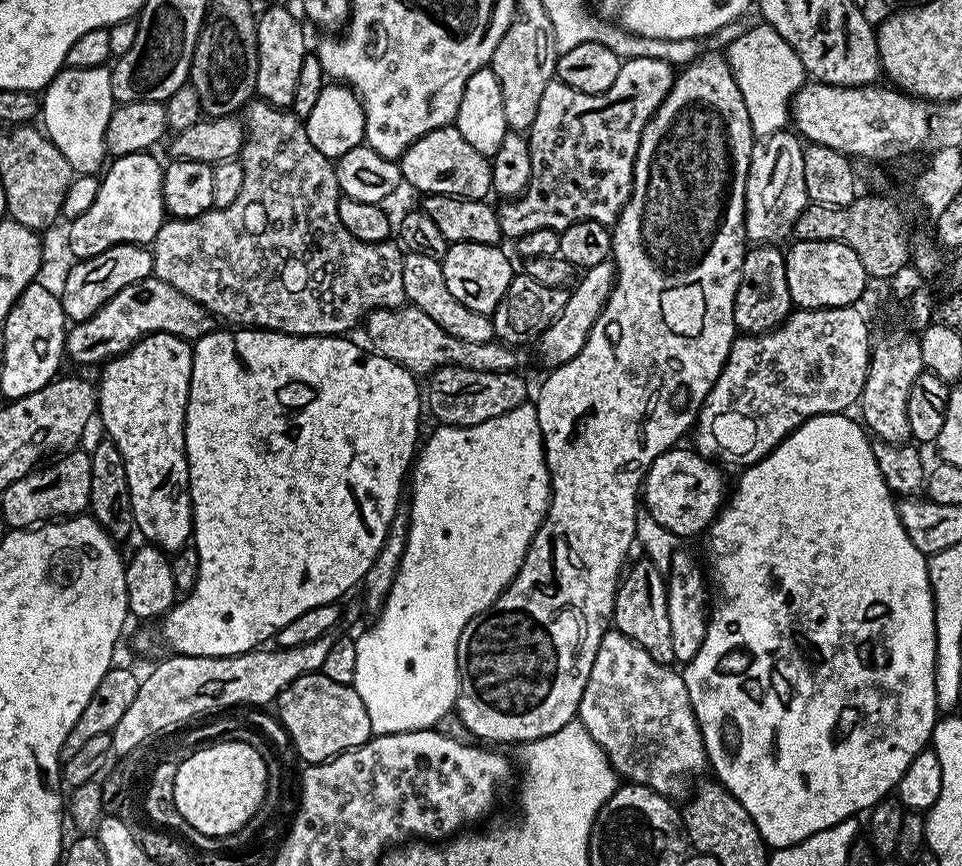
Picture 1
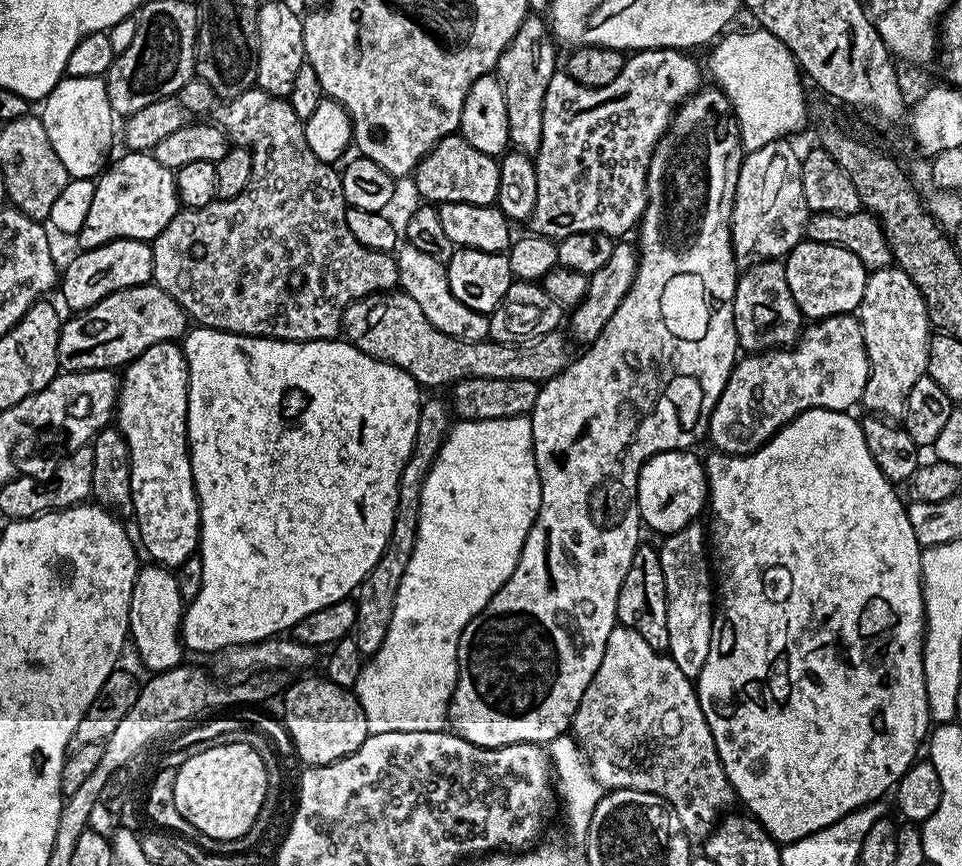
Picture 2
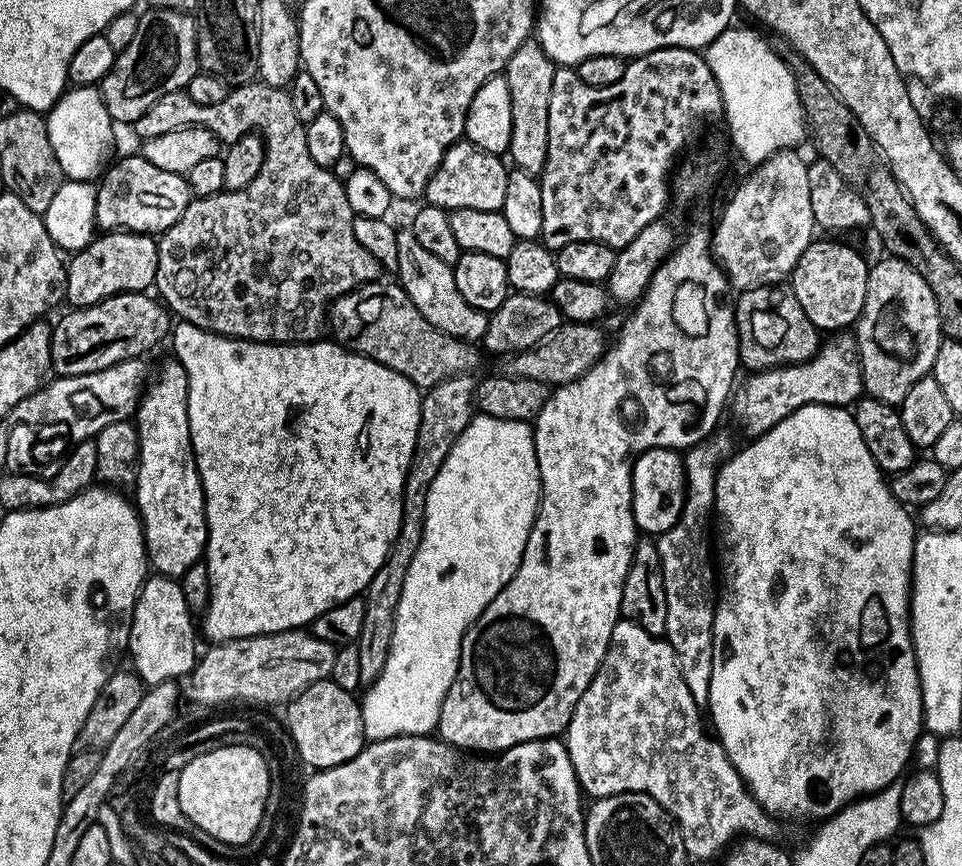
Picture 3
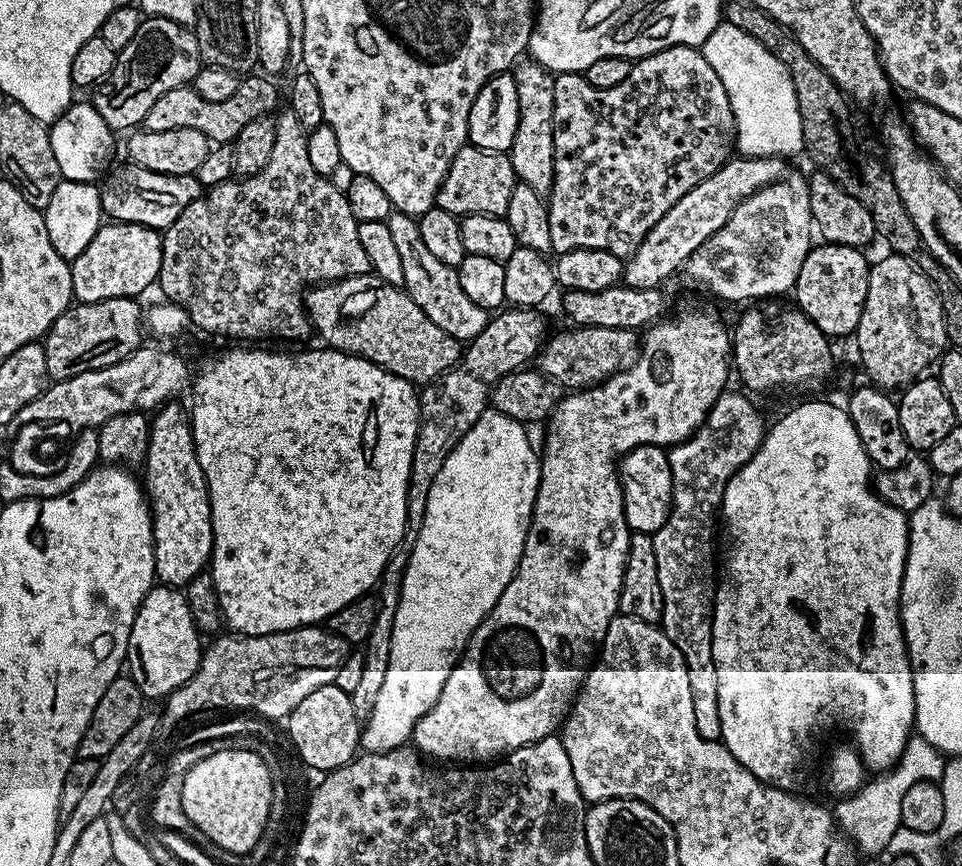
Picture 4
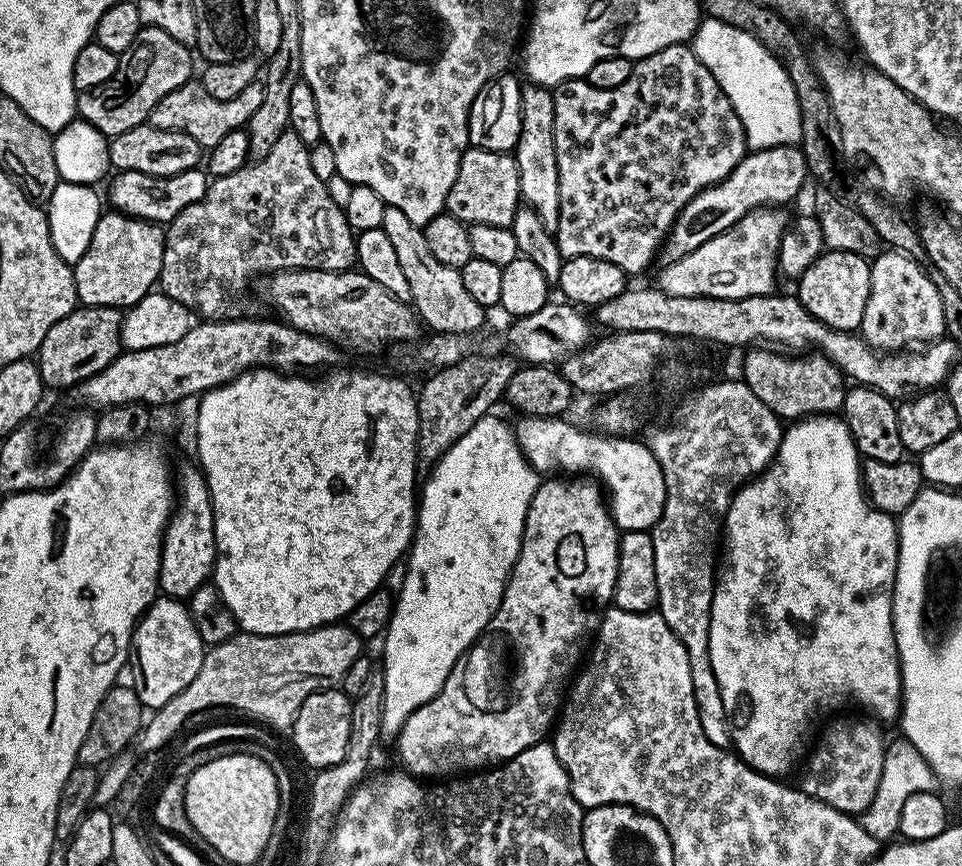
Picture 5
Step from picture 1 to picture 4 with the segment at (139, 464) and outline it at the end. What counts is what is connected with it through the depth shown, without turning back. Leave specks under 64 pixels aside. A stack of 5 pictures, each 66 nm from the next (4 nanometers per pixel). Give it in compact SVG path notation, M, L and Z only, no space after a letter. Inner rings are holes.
M169 402L151 417L148 458L143 469L145 472L142 480L146 485L146 499L152 513L152 545L156 579L161 585L183 589L199 572L209 567L212 559L212 511L208 501L206 478L202 474L202 466L198 462L196 447L192 441L190 416L177 404Z

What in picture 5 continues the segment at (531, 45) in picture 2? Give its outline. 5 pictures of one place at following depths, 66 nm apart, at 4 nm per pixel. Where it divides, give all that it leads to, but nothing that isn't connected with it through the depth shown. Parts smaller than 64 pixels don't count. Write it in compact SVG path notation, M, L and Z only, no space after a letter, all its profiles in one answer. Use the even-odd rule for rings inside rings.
M531 82L520 89L522 98L522 126L514 149L518 166L518 186L521 201L542 218L542 226L555 233L560 213L558 198L558 162L554 146L554 98L547 87Z

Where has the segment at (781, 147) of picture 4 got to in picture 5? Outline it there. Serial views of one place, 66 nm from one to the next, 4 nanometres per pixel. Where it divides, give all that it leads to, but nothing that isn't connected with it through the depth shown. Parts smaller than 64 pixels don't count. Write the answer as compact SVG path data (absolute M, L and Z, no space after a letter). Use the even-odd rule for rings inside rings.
M704 18L690 47L712 71L726 98L730 98L730 106L734 106L744 127L749 149L799 145L802 126L796 91L784 65L768 53L760 40L742 30L734 30L734 26L726 26L726 22Z

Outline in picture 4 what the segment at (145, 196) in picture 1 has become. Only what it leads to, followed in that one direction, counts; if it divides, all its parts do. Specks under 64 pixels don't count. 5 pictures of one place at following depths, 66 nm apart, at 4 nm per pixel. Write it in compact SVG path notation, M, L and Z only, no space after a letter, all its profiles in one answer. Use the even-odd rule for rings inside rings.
M124 162L121 168L113 167L99 185L101 210L109 221L122 224L141 224L147 228L163 230L170 227L202 195L202 185L195 175L167 176L154 170L146 170L131 162Z

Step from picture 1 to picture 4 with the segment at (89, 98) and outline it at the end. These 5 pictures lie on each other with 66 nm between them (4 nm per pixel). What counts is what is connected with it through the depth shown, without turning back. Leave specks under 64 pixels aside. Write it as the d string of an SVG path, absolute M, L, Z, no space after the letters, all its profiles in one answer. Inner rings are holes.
M73 102L49 127L50 146L54 146L54 158L58 158L58 170L65 180L86 183L96 182L109 171L113 163L112 151L116 148L114 129L106 126L102 114L90 103Z

